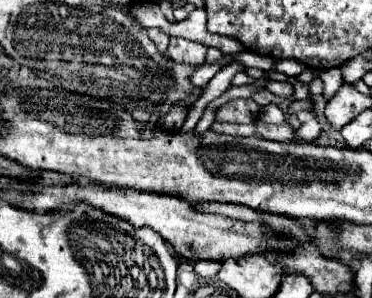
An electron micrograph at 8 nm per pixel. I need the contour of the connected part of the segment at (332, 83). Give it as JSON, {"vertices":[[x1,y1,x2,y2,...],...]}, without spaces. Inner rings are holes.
{"vertices":[[338,67,334,69,328,69,328,71,320,71,318,77,322,79,324,83,324,91,322,91,322,97,328,101,332,99,332,95,336,95,336,91,340,89,340,83,342,83,342,73]]}

